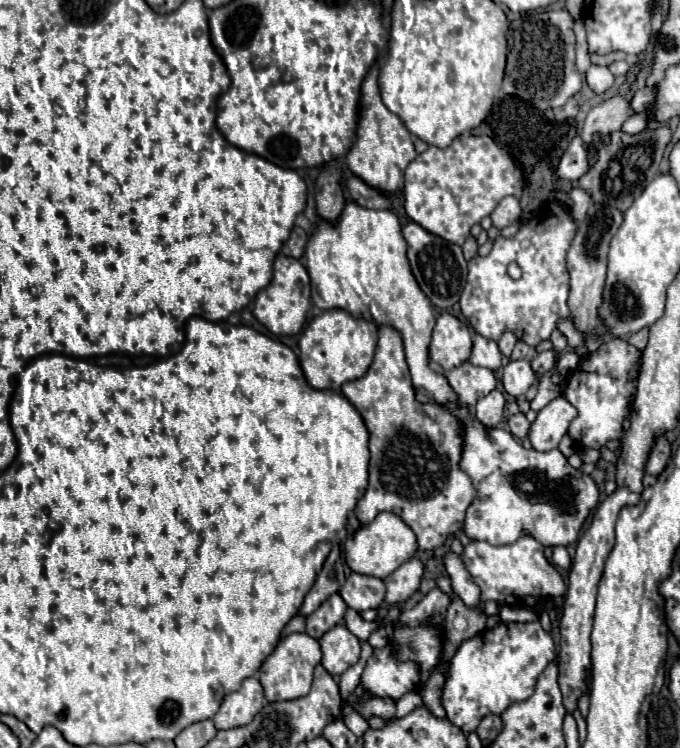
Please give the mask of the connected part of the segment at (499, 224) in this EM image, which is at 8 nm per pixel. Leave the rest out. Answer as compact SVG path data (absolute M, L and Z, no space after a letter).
M506 196L500 204L498 204L498 208L492 212L492 224L496 226L496 228L504 228L504 226L510 226L512 222L516 222L518 220L518 216L520 216L520 212L522 212L522 208L520 208L520 200L516 200L514 196Z

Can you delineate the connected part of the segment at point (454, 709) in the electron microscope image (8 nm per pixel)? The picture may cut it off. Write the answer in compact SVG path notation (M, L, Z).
M500 622L496 628L464 640L454 652L446 672L442 704L448 712L448 720L464 732L474 732L486 714L502 714L512 702L526 700L534 688L536 676L542 674L546 664L554 662L554 658L554 640L544 632L540 622Z

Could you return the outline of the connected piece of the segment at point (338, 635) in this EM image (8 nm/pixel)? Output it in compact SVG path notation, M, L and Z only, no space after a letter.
M344 624L330 628L322 636L320 646L322 646L322 654L324 654L322 666L334 678L338 678L350 666L354 666L360 658L360 640Z

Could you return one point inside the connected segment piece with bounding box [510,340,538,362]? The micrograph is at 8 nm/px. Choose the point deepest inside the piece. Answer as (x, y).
(522, 351)

